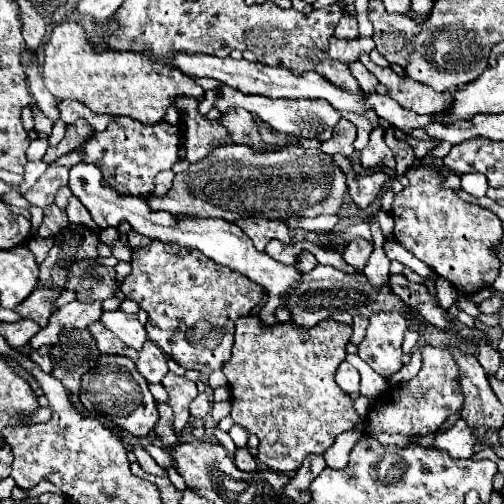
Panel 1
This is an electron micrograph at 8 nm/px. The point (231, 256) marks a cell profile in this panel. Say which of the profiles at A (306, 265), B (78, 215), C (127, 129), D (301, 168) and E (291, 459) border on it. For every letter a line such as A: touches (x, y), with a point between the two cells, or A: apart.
A: touches (298, 269)
B: touches (87, 210)
C: touches (111, 185)
D: touches (186, 214)
E: touches (264, 323)

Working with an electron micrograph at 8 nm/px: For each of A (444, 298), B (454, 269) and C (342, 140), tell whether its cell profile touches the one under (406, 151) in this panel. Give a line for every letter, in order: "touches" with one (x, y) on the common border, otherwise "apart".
A: apart
B: touches (409, 167)
C: apart

